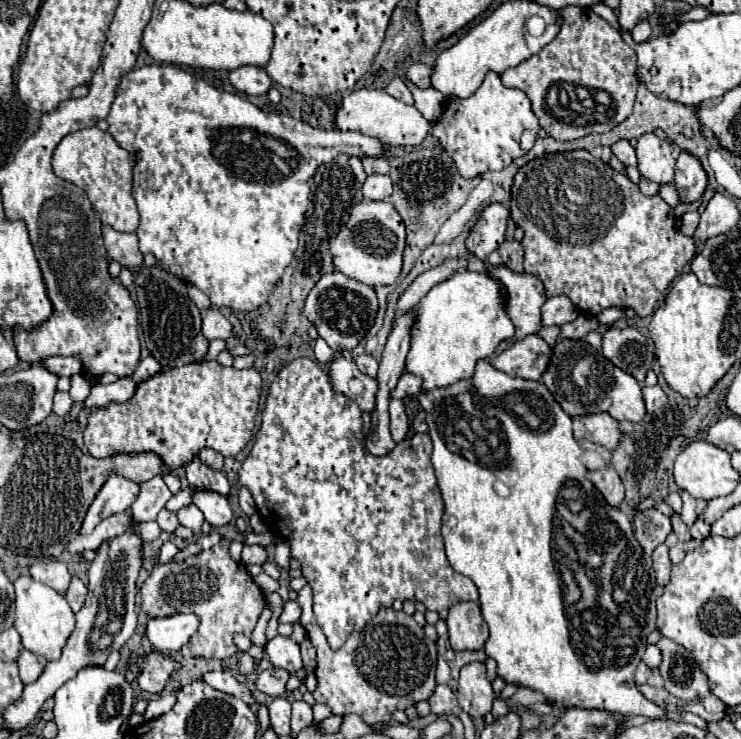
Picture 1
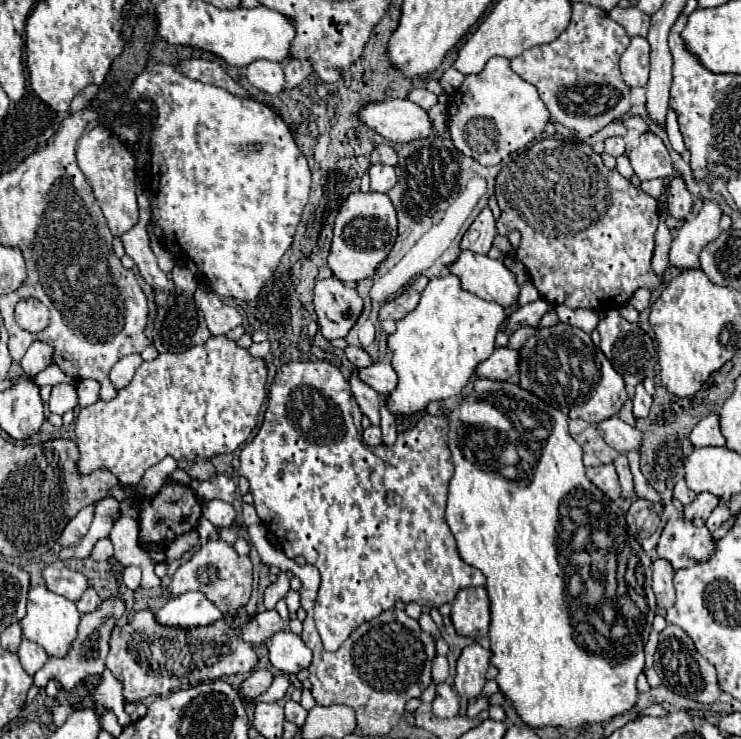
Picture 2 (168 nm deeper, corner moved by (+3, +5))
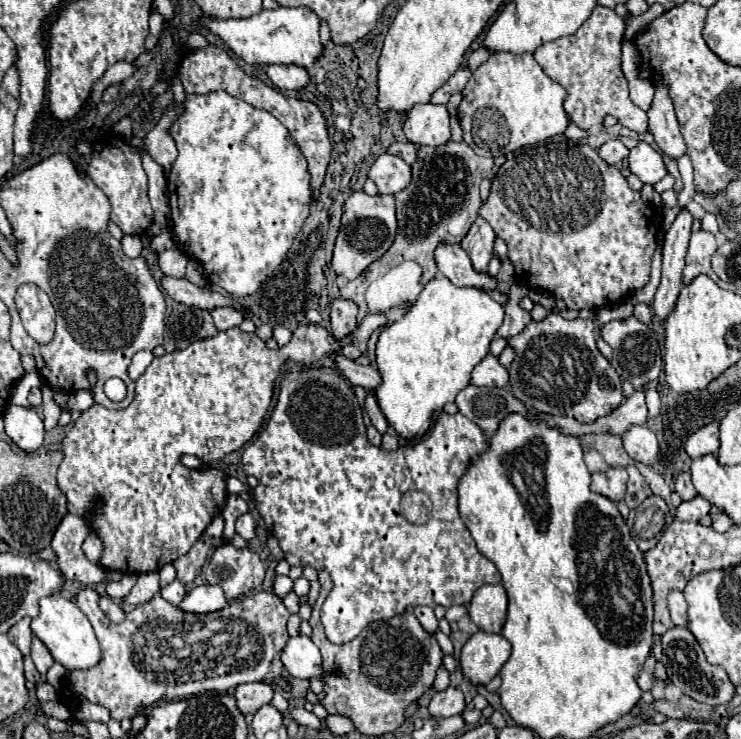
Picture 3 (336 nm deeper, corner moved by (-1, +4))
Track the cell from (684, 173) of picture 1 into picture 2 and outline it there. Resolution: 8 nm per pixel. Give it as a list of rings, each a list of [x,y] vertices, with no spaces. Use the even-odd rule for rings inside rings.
[[[674,176],[670,180],[670,188],[668,188],[668,210],[672,216],[676,218],[686,218],[692,210],[692,194],[688,192],[684,178],[682,176]]]

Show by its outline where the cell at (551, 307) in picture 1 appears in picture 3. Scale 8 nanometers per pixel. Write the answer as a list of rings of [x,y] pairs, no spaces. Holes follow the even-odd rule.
[[[514,283],[510,287],[508,301],[504,305],[504,311],[506,311],[504,323],[496,331],[496,337],[504,337],[506,339],[506,337],[512,337],[512,335],[518,335],[532,321],[530,313],[520,307],[520,297],[518,297],[518,290],[529,290],[528,288],[524,283]]]

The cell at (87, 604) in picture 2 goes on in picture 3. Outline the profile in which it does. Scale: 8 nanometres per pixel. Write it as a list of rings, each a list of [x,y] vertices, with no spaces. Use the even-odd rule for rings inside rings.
[[[104,595],[104,597],[100,599],[100,609],[106,613],[106,617],[108,617],[112,623],[120,623],[120,621],[124,621],[124,617],[126,617],[126,613],[122,611],[122,607],[116,605],[108,595]]]

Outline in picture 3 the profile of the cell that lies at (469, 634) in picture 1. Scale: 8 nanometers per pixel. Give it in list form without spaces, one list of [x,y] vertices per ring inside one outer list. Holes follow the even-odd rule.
[[[498,583],[498,585],[480,587],[472,597],[468,613],[470,613],[470,619],[482,631],[500,633],[506,621],[506,609],[508,609],[508,597],[504,587]]]

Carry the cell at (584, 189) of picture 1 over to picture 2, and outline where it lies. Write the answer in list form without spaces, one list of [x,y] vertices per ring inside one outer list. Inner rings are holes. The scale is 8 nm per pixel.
[[[556,138],[538,140],[500,170],[496,178],[496,200],[502,210],[496,222],[498,234],[520,230],[522,240],[516,256],[524,262],[542,298],[554,304],[566,304],[568,308],[608,312],[626,304],[638,288],[654,292],[662,284],[662,276],[656,276],[652,270],[654,236],[658,228],[656,198],[632,186],[618,170],[606,168],[602,158],[592,152],[586,142],[566,144]]]

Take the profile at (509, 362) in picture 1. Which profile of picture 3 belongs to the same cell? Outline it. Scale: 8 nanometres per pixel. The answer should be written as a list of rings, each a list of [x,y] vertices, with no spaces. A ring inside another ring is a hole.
[[[486,355],[472,371],[472,385],[476,387],[506,387],[508,371],[498,363],[494,355]]]

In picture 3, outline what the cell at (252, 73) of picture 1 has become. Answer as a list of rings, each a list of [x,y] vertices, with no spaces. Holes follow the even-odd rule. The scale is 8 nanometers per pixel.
[[[268,65],[266,73],[272,79],[272,83],[282,91],[302,89],[310,81],[308,71],[298,65]]]

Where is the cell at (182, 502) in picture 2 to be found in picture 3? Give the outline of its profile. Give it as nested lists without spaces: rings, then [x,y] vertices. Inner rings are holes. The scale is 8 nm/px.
[[[368,313],[350,335],[338,341],[322,325],[308,323],[300,325],[294,331],[290,343],[278,351],[270,351],[256,333],[244,333],[238,327],[232,327],[228,331],[220,331],[214,337],[194,341],[184,351],[154,357],[148,369],[138,377],[136,397],[126,409],[108,411],[104,405],[94,403],[90,409],[82,411],[80,419],[62,439],[64,459],[60,463],[56,481],[60,491],[66,495],[68,511],[88,519],[94,533],[102,539],[104,551],[98,565],[108,571],[138,575],[158,571],[166,563],[186,555],[204,533],[208,523],[222,513],[228,497],[228,475],[218,467],[186,469],[180,463],[180,457],[196,455],[204,462],[213,462],[221,460],[226,453],[240,449],[262,427],[272,403],[274,381],[284,361],[295,361],[310,367],[326,353],[338,351],[354,339],[366,343],[372,331],[384,325],[386,315]]]

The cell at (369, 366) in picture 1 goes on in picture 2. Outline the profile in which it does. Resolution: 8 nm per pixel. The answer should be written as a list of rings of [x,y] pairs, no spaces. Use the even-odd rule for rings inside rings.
[[[348,346],[344,352],[346,352],[346,358],[348,358],[354,366],[358,366],[358,368],[368,368],[368,366],[372,366],[372,364],[374,364],[374,362],[372,362],[372,358],[370,358],[370,354],[368,354],[364,348]]]

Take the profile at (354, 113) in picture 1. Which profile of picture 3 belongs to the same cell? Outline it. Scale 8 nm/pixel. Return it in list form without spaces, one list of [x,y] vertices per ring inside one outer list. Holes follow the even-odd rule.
[[[416,105],[404,121],[404,133],[416,145],[444,145],[450,141],[450,115],[444,105]]]

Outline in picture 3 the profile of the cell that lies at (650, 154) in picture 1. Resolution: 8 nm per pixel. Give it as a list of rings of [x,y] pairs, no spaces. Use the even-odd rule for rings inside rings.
[[[638,143],[634,149],[630,149],[628,169],[636,177],[640,177],[642,183],[648,183],[648,185],[658,183],[668,173],[664,167],[662,155],[656,149],[652,149],[648,143]]]

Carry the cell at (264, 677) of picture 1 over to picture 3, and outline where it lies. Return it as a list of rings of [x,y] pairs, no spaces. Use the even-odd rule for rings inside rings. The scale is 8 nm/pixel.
[[[246,683],[236,687],[236,707],[244,715],[254,715],[262,705],[268,705],[272,701],[272,687],[268,683]]]

